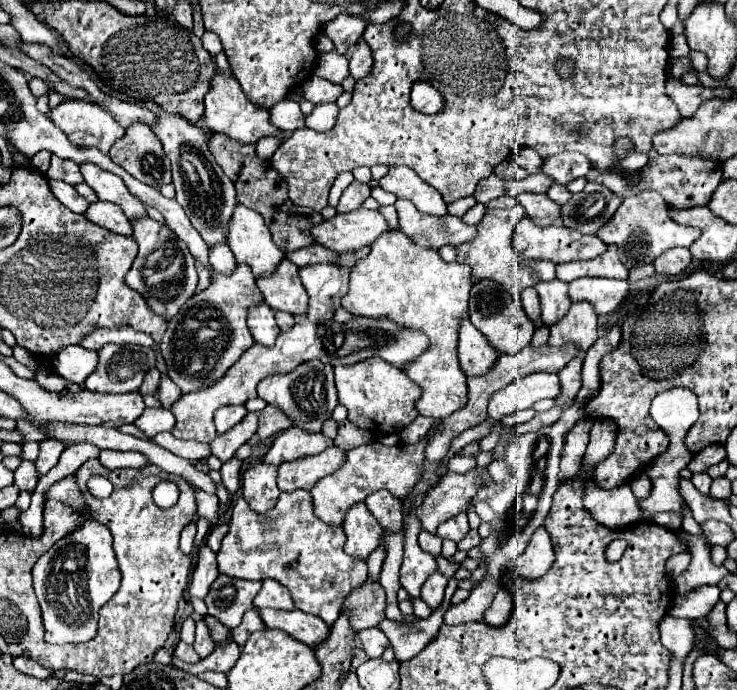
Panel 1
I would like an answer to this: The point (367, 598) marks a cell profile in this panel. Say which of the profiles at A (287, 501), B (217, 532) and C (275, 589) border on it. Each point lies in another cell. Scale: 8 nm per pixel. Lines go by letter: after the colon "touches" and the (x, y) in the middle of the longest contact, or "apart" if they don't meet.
A: touches (349, 593)
B: apart
C: apart

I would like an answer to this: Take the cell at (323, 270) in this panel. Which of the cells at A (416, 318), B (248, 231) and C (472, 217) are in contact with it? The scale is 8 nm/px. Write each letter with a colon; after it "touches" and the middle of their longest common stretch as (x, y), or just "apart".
A: touches (349, 275)
B: apart
C: apart

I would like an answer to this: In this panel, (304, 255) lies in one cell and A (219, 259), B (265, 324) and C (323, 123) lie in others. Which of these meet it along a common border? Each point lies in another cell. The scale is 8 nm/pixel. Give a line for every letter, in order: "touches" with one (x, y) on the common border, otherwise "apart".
A: apart
B: apart
C: apart

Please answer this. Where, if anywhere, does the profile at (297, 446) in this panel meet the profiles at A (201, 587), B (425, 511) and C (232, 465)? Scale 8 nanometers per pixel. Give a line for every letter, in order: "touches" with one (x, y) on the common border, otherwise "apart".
A: apart
B: apart
C: apart

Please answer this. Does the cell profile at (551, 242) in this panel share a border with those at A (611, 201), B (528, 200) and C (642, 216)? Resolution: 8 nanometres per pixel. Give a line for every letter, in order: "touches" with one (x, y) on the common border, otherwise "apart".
A: touches (578, 231)
B: touches (540, 225)
C: touches (601, 239)

